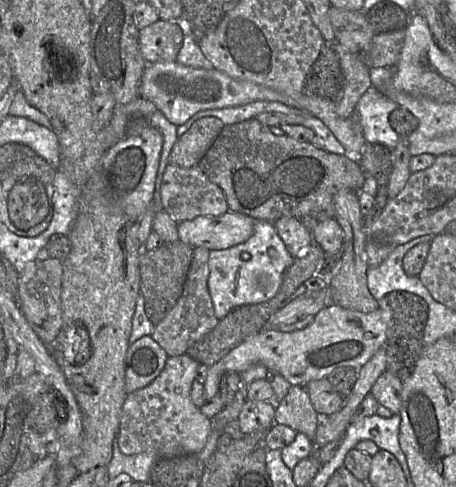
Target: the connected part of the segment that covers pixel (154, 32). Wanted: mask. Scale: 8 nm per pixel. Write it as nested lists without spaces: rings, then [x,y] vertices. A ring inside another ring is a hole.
[[[158,19],[139,30],[139,49],[147,64],[176,61],[183,43],[183,21]]]

